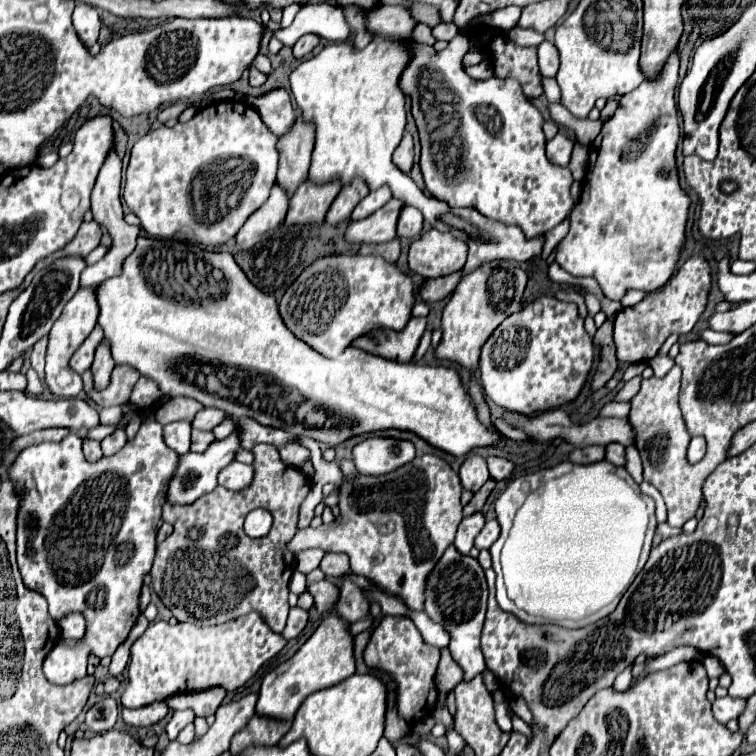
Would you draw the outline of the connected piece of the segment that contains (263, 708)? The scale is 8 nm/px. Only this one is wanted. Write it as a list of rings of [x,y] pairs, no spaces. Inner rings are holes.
[[[328,614],[322,618],[316,632],[306,640],[306,644],[290,660],[276,666],[272,672],[264,676],[258,704],[256,704],[256,714],[278,718],[278,720],[294,718],[296,710],[300,708],[306,696],[310,696],[316,690],[334,686],[350,678],[354,672],[356,672],[354,636],[350,634],[350,622],[336,614]]]

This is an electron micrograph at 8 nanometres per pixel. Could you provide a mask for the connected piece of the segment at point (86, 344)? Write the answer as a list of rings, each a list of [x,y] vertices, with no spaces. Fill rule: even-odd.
[[[96,324],[94,330],[90,332],[90,336],[80,344],[80,348],[74,352],[74,356],[70,358],[70,368],[78,374],[82,374],[84,370],[88,370],[92,366],[92,360],[94,360],[94,350],[96,346],[100,344],[100,340],[104,338],[102,334],[102,328]]]

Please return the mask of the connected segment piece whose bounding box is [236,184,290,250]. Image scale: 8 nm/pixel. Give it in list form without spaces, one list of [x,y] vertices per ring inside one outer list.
[[[274,184],[270,198],[244,222],[244,228],[236,234],[236,242],[242,250],[252,248],[252,244],[258,244],[260,240],[268,238],[282,222],[288,210],[288,194]]]

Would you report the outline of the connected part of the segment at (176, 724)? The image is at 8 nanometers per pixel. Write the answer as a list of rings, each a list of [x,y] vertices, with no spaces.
[[[184,710],[184,712],[174,712],[174,714],[172,714],[172,720],[170,720],[168,726],[166,726],[166,734],[168,734],[170,742],[176,740],[176,736],[180,734],[180,730],[182,730],[184,726],[188,726],[192,720],[194,720],[194,712],[188,712],[188,710]]]

